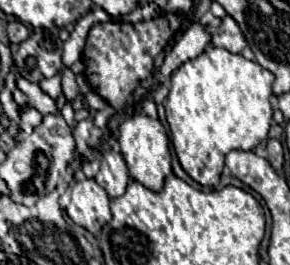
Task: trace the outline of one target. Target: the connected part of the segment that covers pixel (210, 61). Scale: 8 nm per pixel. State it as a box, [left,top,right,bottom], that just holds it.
[164,46,274,188]

